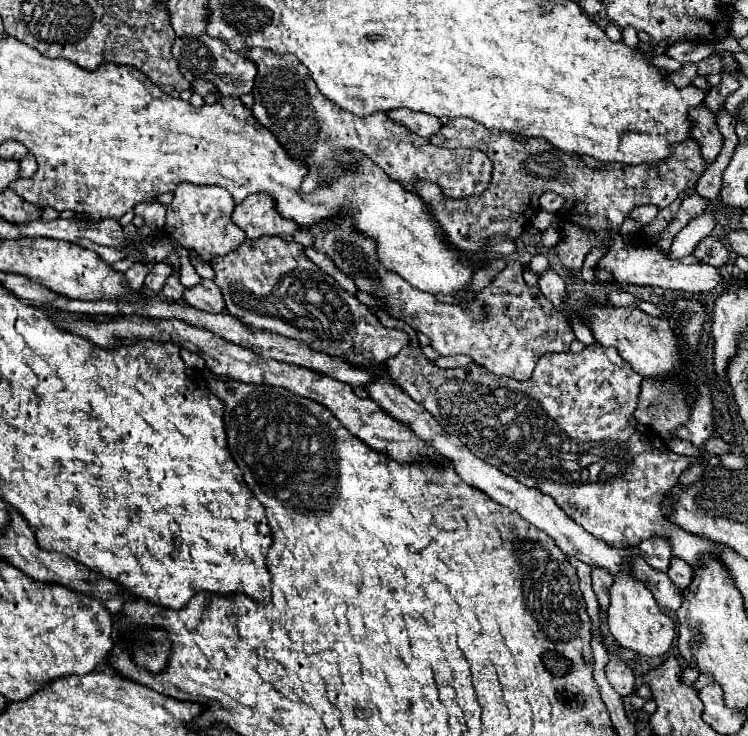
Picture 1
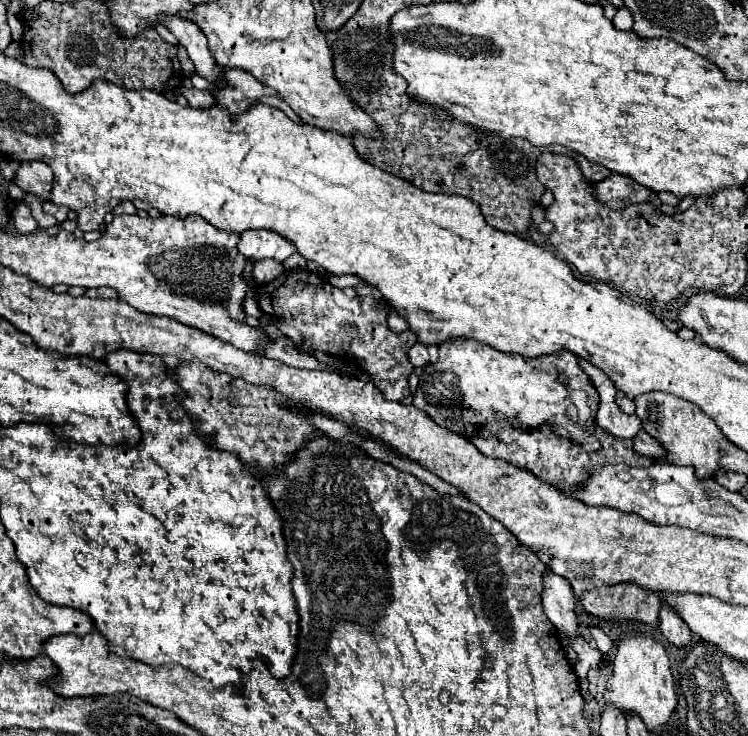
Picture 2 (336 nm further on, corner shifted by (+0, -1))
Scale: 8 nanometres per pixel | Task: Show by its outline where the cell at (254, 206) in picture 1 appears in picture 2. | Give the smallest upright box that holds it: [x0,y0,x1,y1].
[237,230,295,262]

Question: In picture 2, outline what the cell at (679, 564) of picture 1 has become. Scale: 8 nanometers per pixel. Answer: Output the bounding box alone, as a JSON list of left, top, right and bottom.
[659,608,693,648]

